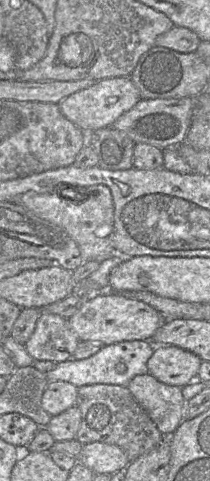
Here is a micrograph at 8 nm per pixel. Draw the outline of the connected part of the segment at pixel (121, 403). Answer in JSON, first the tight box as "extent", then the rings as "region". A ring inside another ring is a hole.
{"extent":[76,385,165,462],"region":[[[84,385],[78,388],[81,425],[76,439],[83,445],[103,442],[120,447],[130,462],[155,449],[165,438],[125,386]]]}

